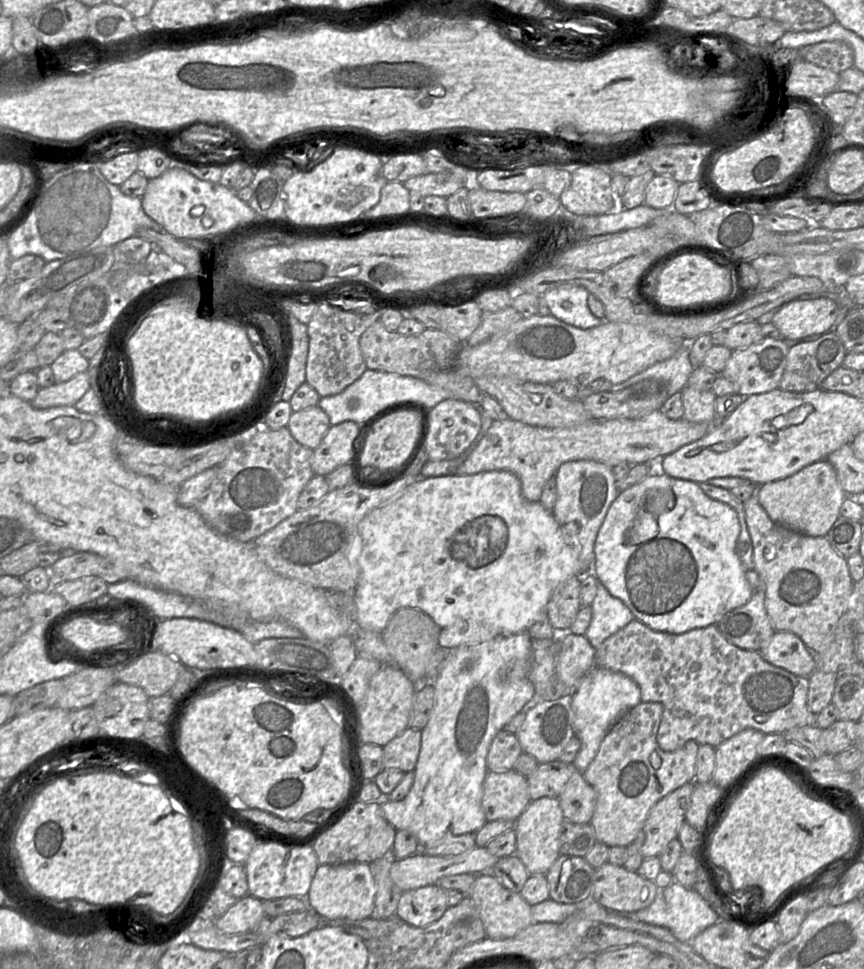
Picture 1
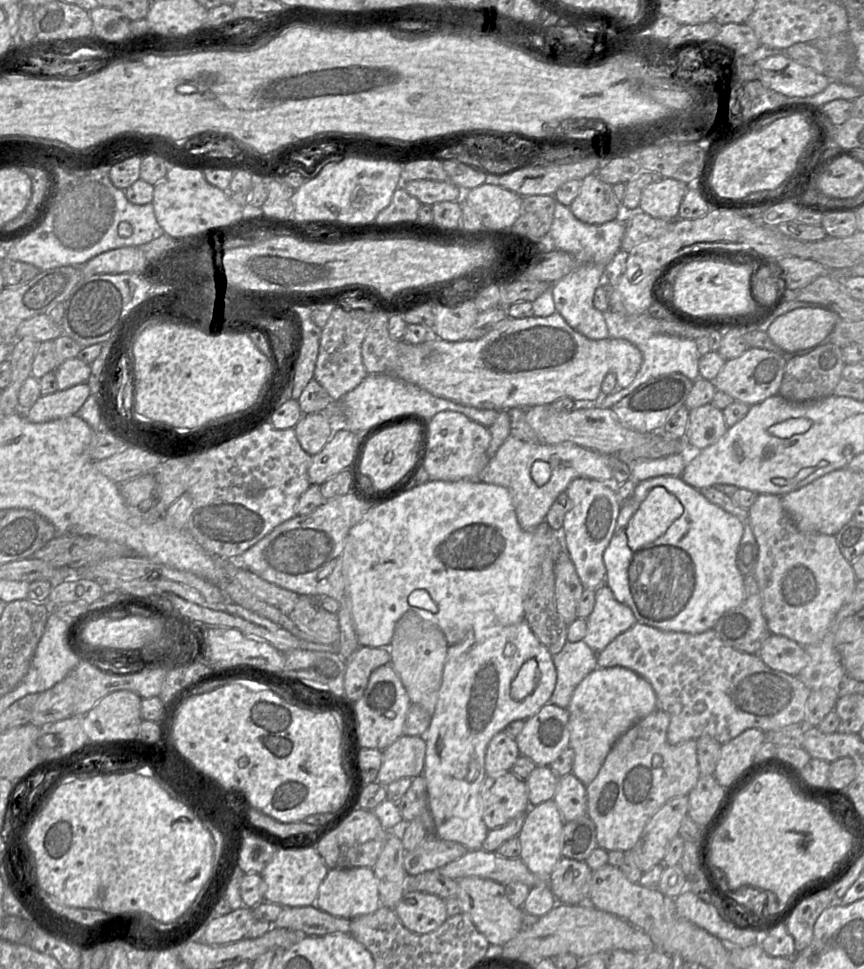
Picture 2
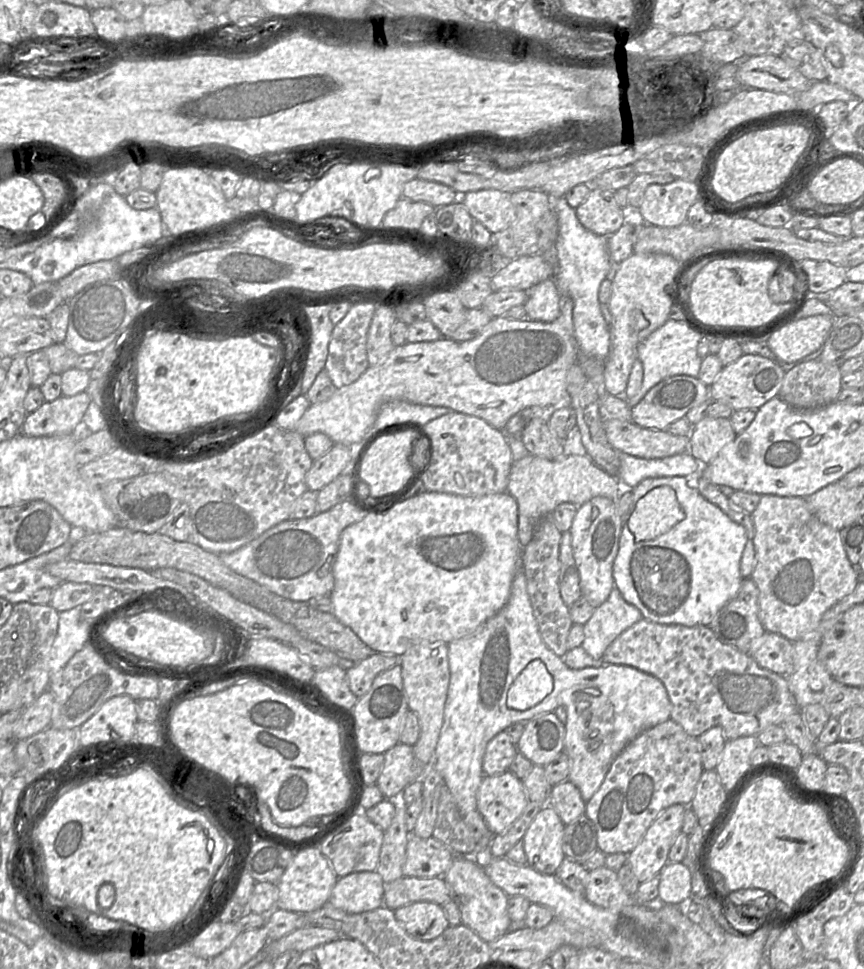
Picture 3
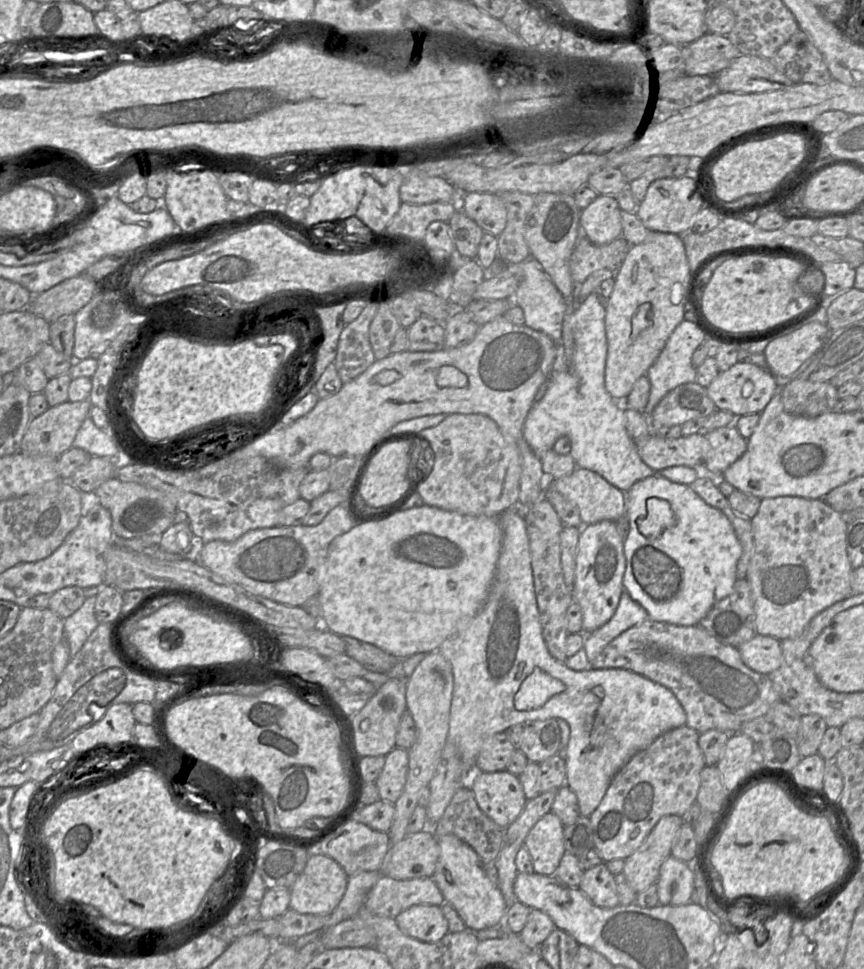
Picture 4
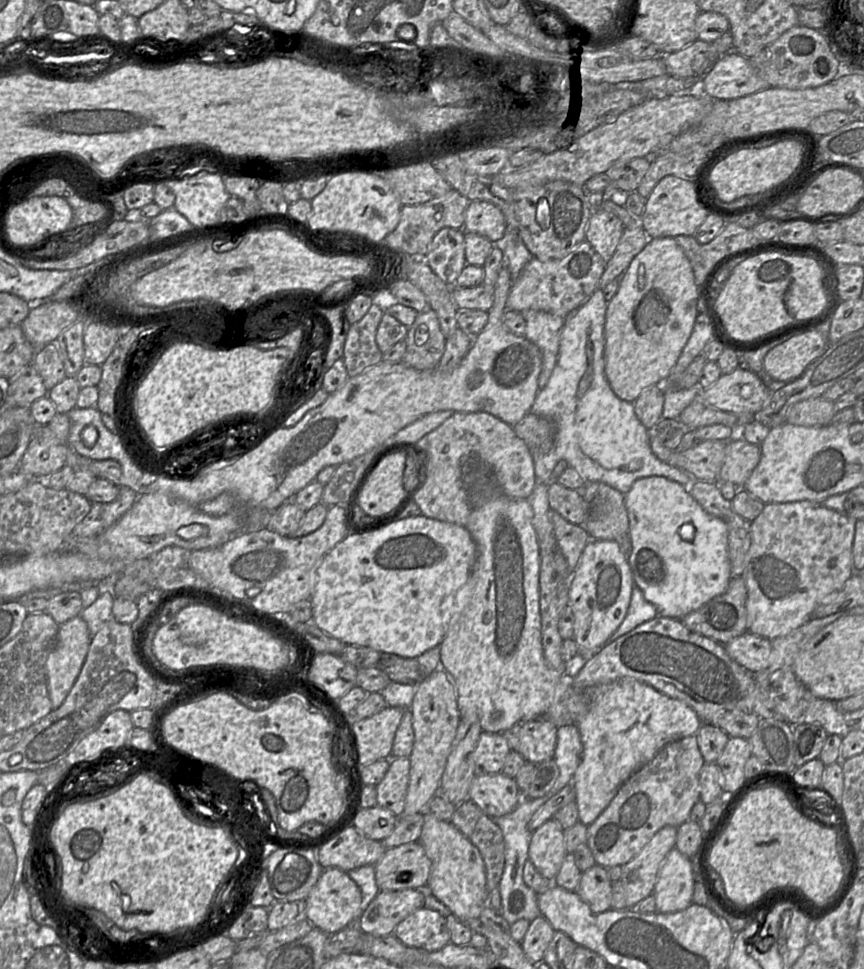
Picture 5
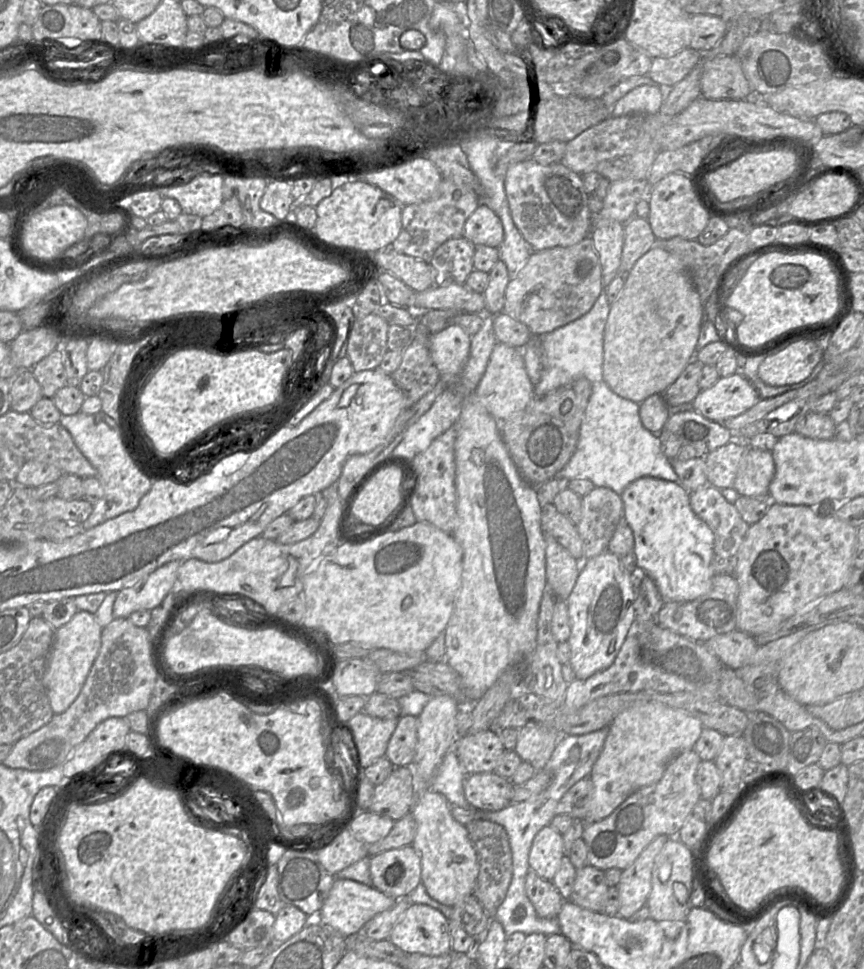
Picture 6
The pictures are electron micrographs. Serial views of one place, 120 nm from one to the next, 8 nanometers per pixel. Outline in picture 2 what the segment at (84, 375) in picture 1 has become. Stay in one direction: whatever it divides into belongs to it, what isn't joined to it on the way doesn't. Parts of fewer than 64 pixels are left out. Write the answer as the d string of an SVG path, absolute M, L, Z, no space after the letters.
M81 383L66 390L57 390L41 395L34 405L24 413L32 423L49 422L75 415L90 395L90 388Z

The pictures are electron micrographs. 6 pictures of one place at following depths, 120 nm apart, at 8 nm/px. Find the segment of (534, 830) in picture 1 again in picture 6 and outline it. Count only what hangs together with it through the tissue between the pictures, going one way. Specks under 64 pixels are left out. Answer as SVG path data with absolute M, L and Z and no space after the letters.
M549 824L533 839L529 853L529 870L544 880L552 881L565 854L563 834Z

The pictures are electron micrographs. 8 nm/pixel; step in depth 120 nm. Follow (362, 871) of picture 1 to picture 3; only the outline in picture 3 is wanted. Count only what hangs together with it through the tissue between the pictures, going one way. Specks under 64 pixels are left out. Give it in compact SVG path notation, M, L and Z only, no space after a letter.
M355 872L338 878L329 903L350 914L373 911L383 906L384 882L380 874Z

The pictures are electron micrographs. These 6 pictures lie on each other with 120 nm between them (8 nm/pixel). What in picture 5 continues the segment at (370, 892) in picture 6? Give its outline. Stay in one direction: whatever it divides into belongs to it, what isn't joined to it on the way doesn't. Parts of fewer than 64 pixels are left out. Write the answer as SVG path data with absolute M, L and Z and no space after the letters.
M326 868L302 903L302 916L314 928L326 934L334 934L359 920L363 913L361 902L361 890L347 872L338 868Z

